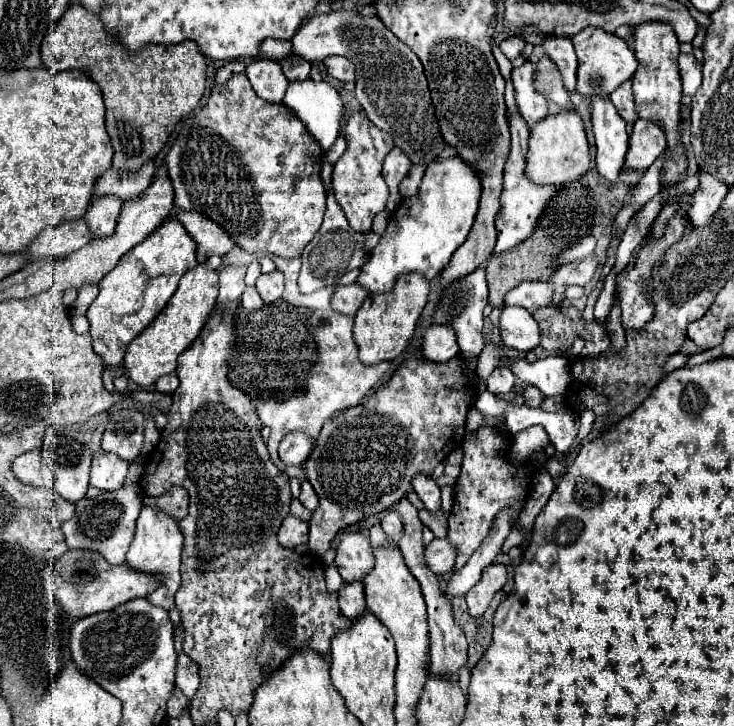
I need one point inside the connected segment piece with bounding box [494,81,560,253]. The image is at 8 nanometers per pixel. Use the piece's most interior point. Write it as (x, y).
(522, 203)

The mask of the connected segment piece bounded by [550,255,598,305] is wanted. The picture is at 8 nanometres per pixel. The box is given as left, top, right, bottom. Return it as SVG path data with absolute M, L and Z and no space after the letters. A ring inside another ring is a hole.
M592 255L584 261L572 261L570 265L562 267L556 275L552 275L550 283L554 285L554 305L562 305L564 289L568 285L588 285L592 281L596 265L598 265L598 259L596 255Z

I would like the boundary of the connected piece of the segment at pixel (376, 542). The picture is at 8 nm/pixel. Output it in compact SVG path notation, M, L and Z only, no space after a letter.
M374 525L372 529L370 529L370 543L374 545L374 547L380 547L380 545L396 545L394 541L388 541L388 537L384 535L384 531L382 531L382 527L380 525Z

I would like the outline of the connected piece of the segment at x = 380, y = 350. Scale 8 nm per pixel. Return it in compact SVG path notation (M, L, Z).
M408 273L408 277L400 277L400 281L396 281L396 289L392 289L388 297L380 297L380 293L376 293L376 297L366 297L354 317L354 341L360 349L360 361L364 365L374 365L398 357L414 335L414 327L420 319L426 299L428 281L424 281L420 273Z

